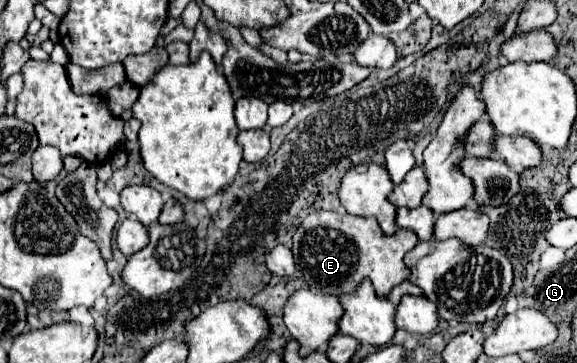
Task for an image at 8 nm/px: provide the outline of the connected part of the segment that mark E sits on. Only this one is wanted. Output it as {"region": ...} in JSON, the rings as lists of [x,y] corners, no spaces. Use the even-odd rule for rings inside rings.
{"region":[[[312,211],[302,223],[300,227],[294,231],[292,237],[292,253],[296,259],[296,267],[302,273],[302,277],[306,279],[306,283],[312,289],[320,289],[324,293],[332,293],[332,295],[340,295],[340,293],[350,293],[364,277],[368,277],[376,289],[378,297],[386,297],[386,293],[390,293],[390,289],[402,281],[408,279],[408,269],[404,267],[404,253],[408,253],[410,249],[414,249],[418,237],[416,233],[412,233],[410,229],[396,229],[394,235],[384,235],[382,229],[378,227],[376,219],[372,217],[356,217],[356,215],[340,215],[334,211]]]}

